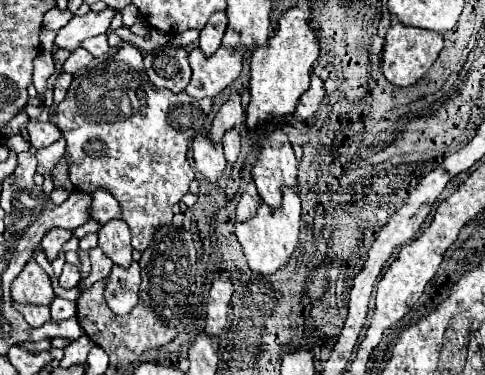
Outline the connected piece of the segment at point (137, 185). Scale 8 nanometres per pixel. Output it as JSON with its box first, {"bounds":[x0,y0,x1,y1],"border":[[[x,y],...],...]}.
{"bounds":[52,43,204,251],"border":[[[124,43],[114,57],[86,69],[80,77],[72,79],[72,85],[52,115],[52,123],[62,129],[66,137],[66,153],[72,157],[70,177],[76,189],[84,191],[110,191],[122,207],[122,219],[130,225],[132,247],[144,251],[152,241],[156,229],[172,225],[172,207],[188,193],[194,179],[194,171],[188,163],[188,147],[194,137],[204,129],[204,111],[198,99],[186,91],[172,93],[170,89],[158,89],[148,81],[148,73],[142,63],[142,53]]]}

